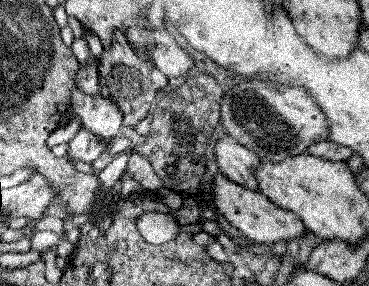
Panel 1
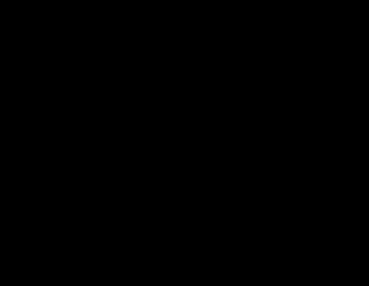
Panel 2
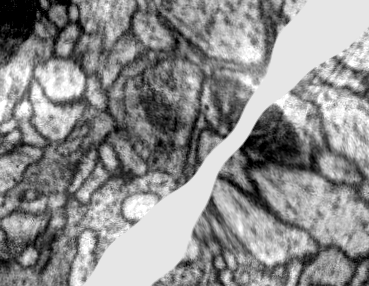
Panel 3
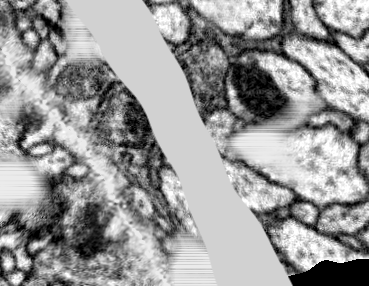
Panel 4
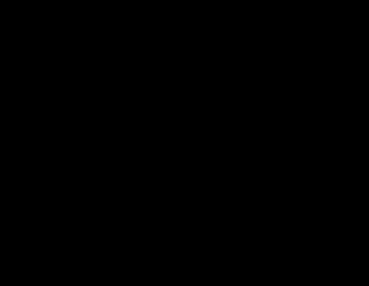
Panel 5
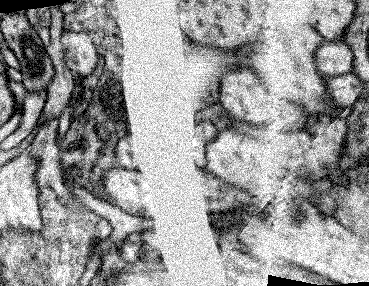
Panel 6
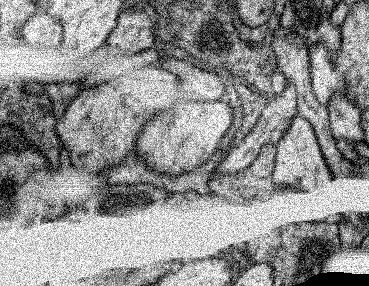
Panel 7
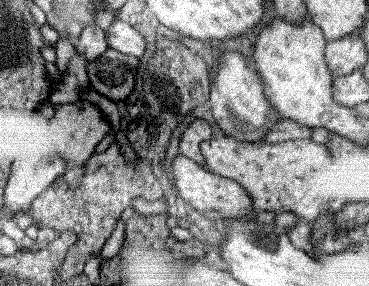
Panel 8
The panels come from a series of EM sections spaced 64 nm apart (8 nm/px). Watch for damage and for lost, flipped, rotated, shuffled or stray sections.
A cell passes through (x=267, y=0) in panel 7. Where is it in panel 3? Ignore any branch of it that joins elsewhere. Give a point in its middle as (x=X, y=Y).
(x=148, y=29)

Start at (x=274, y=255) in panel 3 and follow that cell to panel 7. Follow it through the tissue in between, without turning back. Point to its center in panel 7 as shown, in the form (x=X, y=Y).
(x=191, y=132)

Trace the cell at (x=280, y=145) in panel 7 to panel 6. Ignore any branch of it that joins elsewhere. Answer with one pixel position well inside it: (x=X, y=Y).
(x=15, y=207)

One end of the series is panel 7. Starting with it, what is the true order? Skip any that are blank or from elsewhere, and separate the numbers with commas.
7, 6, 8, 4, 1, 3

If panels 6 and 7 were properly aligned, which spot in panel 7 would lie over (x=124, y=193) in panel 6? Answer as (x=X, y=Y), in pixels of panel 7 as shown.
(x=201, y=138)

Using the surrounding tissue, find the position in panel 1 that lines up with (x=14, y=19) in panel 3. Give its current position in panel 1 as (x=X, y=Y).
(x=40, y=49)

